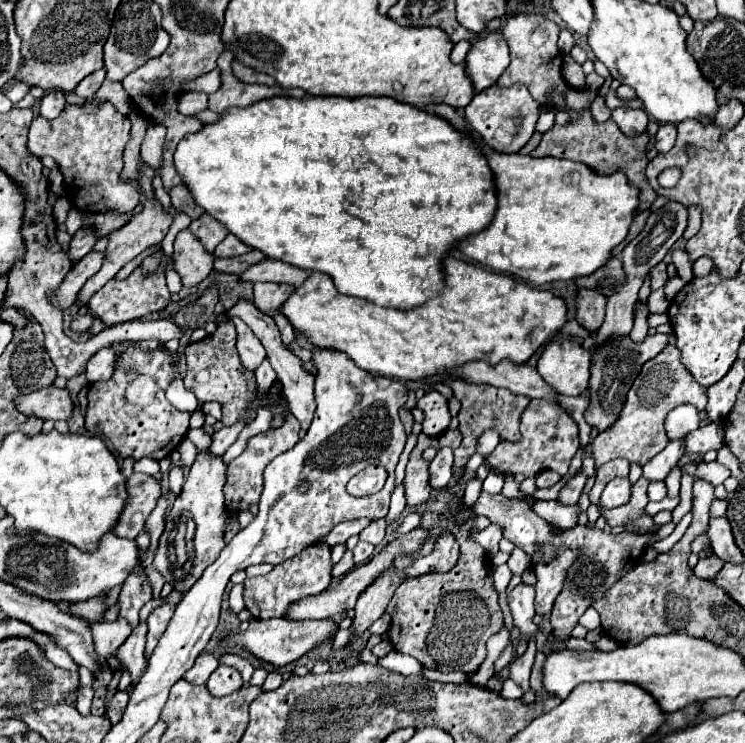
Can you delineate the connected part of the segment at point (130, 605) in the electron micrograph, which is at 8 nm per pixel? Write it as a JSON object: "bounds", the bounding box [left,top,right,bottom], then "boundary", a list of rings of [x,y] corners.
{"bounds":[118,567,152,629],"boundary":[[[138,567],[124,583],[120,597],[118,597],[118,619],[126,619],[132,629],[138,625],[138,611],[144,603],[152,599],[152,589],[146,579],[146,573],[142,567]]]}

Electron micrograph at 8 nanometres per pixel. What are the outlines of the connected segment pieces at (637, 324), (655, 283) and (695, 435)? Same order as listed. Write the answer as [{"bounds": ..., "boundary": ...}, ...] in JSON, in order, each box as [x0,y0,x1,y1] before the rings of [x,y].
[{"bounds":[630,307,650,343],"boundary":[[[638,307],[636,319],[634,319],[634,327],[632,327],[632,331],[630,331],[632,341],[642,343],[642,341],[646,339],[646,335],[648,335],[648,323],[646,323],[646,317],[648,317],[648,315],[650,315],[648,307]]]},{"bounds":[650,263,668,291],"boundary":[[[658,263],[652,271],[650,271],[650,275],[652,275],[652,291],[658,291],[658,289],[662,289],[664,285],[666,285],[666,281],[668,281],[668,277],[666,277],[666,263]]]},{"bounds":[684,421,724,453],"boundary":[[[716,421],[702,425],[690,433],[684,435],[684,449],[686,453],[706,453],[710,449],[720,449],[724,445],[722,437],[722,425]]]}]

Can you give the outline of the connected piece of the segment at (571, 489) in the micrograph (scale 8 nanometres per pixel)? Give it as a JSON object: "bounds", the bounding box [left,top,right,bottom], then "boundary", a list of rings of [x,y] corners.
{"bounds":[556,471,586,505],"boundary":[[[582,471],[576,473],[576,475],[574,475],[572,479],[568,479],[566,485],[560,489],[556,501],[558,501],[560,505],[576,505],[576,503],[578,503],[578,497],[580,497],[580,493],[582,493],[582,489],[584,489],[584,483],[586,483],[584,473],[582,473]]]}

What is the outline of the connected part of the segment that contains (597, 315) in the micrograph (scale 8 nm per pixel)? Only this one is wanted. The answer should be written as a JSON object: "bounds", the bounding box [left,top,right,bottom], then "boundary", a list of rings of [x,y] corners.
{"bounds":[576,289,606,331],"boundary":[[[580,289],[576,321],[582,327],[586,327],[588,331],[598,329],[604,321],[604,313],[606,313],[604,309],[606,309],[606,297],[602,293],[592,289]]]}

